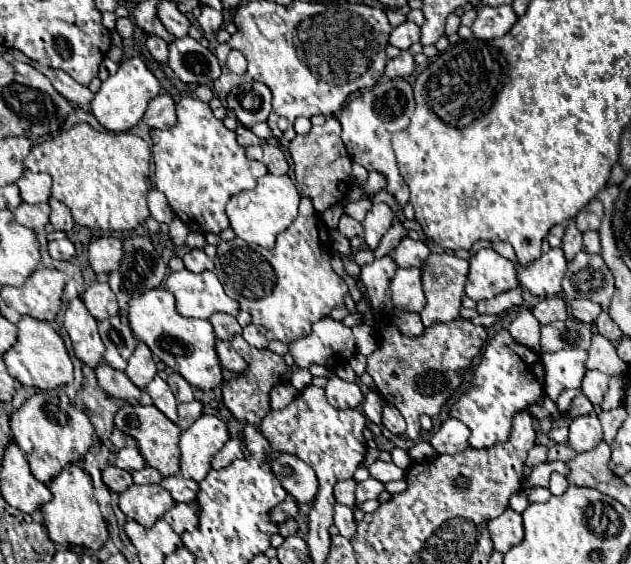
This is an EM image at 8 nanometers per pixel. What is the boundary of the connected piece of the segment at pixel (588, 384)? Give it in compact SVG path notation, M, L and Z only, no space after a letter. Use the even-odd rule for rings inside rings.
M587 371L581 381L581 391L593 405L601 405L607 385L609 385L609 375L601 371Z

